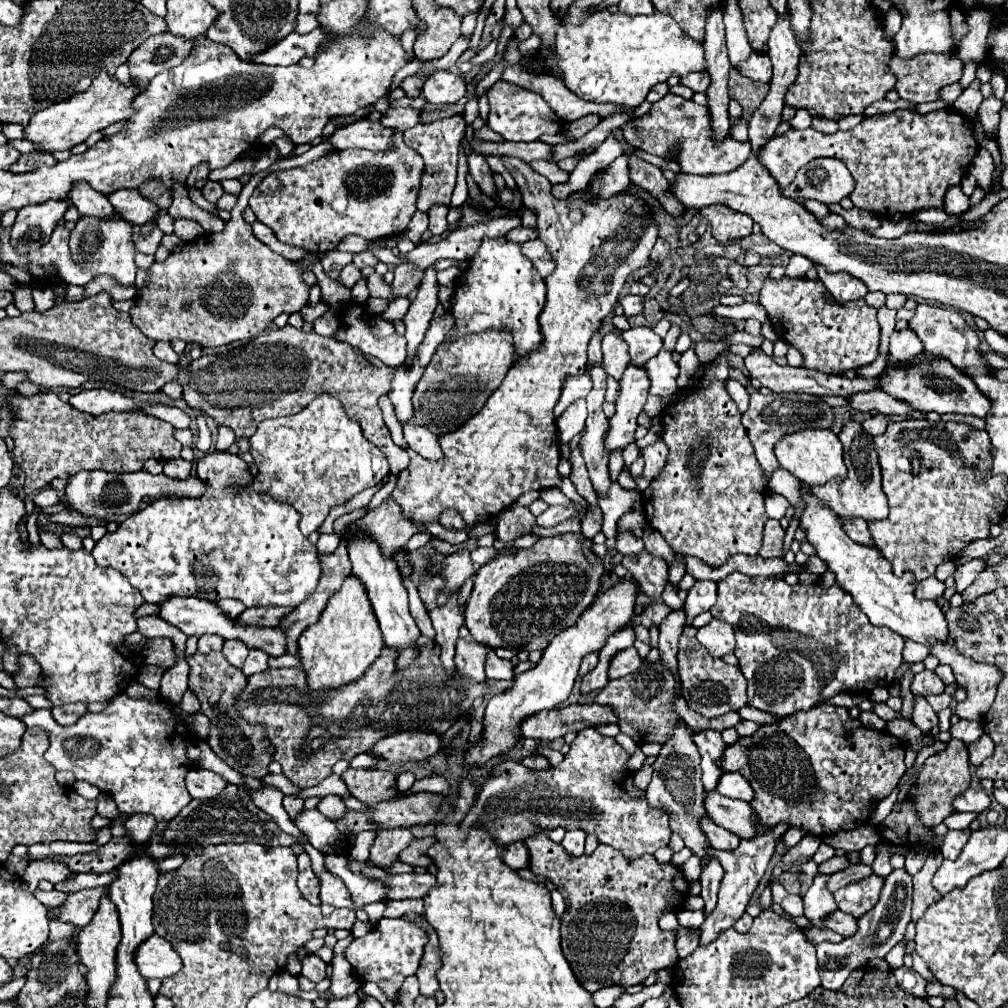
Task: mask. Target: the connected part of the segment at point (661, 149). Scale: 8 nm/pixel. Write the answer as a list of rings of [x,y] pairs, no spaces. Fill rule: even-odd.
[[[666,94],[662,100],[652,104],[652,108],[622,126],[624,138],[632,148],[640,148],[654,156],[666,156],[676,144],[680,146],[678,164],[686,174],[726,174],[736,170],[748,156],[750,156],[750,144],[742,144],[734,138],[724,138],[722,142],[714,142],[710,136],[710,112],[708,106],[694,104],[692,100],[684,100],[680,96]]]

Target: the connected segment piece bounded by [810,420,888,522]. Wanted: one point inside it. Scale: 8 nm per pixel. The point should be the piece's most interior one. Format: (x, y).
(860, 494)

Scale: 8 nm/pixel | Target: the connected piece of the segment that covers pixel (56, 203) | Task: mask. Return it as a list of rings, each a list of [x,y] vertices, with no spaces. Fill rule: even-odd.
[[[48,200],[48,204],[32,204],[18,210],[12,226],[14,248],[22,254],[28,254],[44,246],[50,240],[52,230],[62,220],[68,204],[68,200]]]

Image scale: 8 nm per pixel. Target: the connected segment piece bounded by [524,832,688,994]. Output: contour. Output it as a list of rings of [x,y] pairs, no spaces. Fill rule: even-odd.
[[[538,832],[524,844],[530,850],[530,870],[558,886],[566,900],[562,952],[590,994],[614,984],[624,988],[642,984],[650,972],[670,968],[678,962],[676,932],[664,932],[658,926],[666,906],[686,898],[688,882],[678,868],[658,864],[652,854],[628,860],[606,844],[598,844],[592,856],[572,858],[546,832]],[[588,904],[596,906],[588,908]]]

